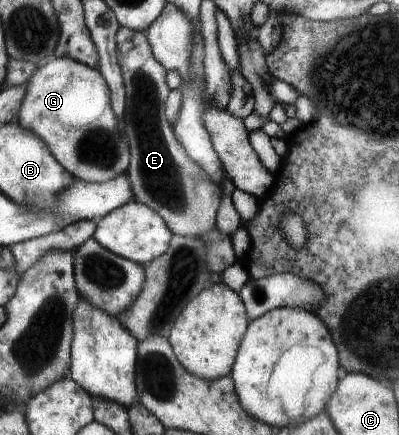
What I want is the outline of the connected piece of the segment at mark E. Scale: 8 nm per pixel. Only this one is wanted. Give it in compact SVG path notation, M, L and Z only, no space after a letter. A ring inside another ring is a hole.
M121 26L115 40L126 89L124 130L131 152L127 173L134 194L132 201L146 204L158 212L174 235L200 238L215 227L222 192L204 176L202 166L190 160L175 137L164 114L171 91L166 83L167 70L152 54L145 32Z

